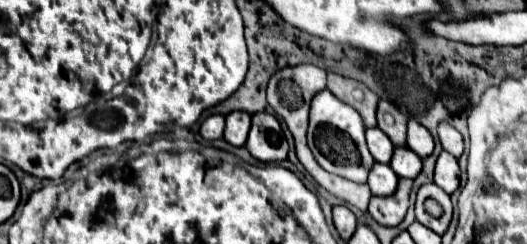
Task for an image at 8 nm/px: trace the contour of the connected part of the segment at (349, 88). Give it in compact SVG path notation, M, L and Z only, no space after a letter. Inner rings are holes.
M328 73L328 91L340 101L354 107L362 115L366 127L376 127L378 95L372 93L364 83L358 83L336 73Z

